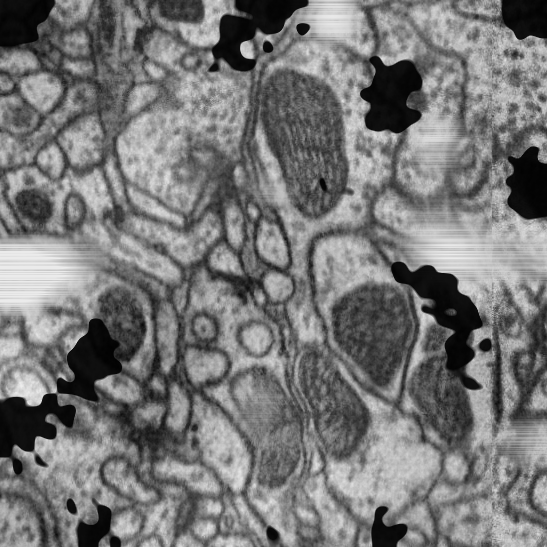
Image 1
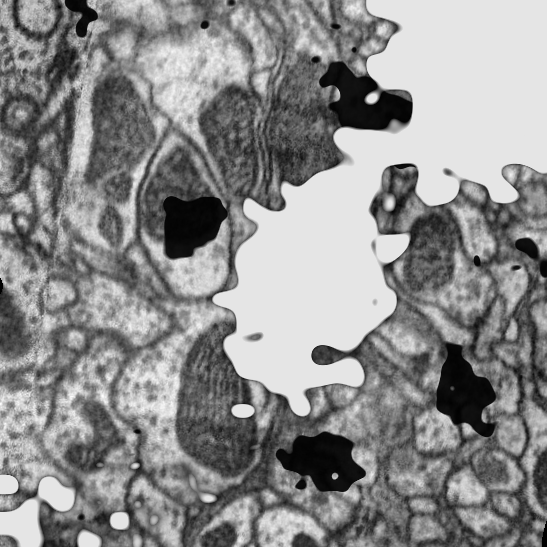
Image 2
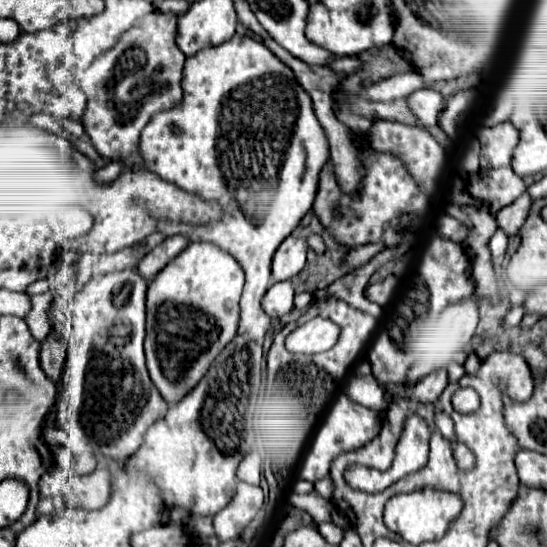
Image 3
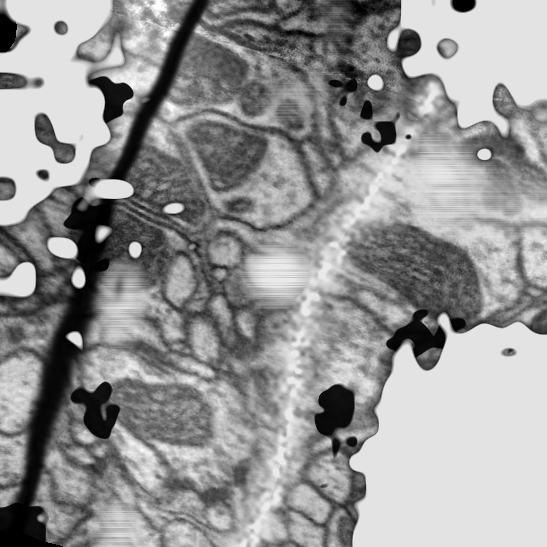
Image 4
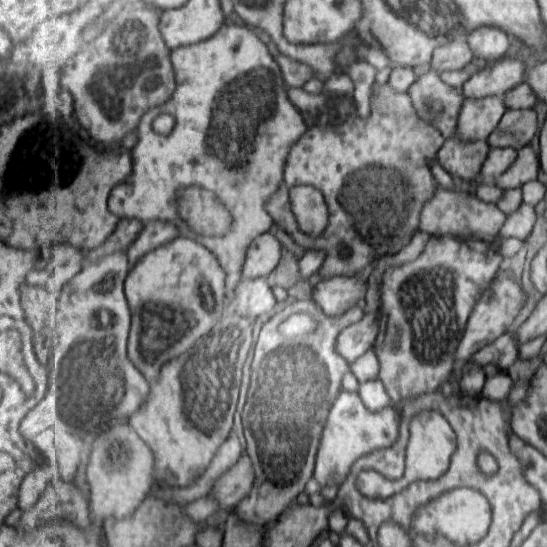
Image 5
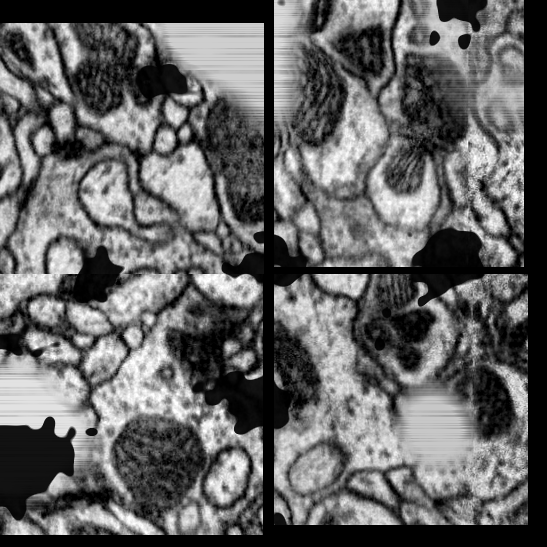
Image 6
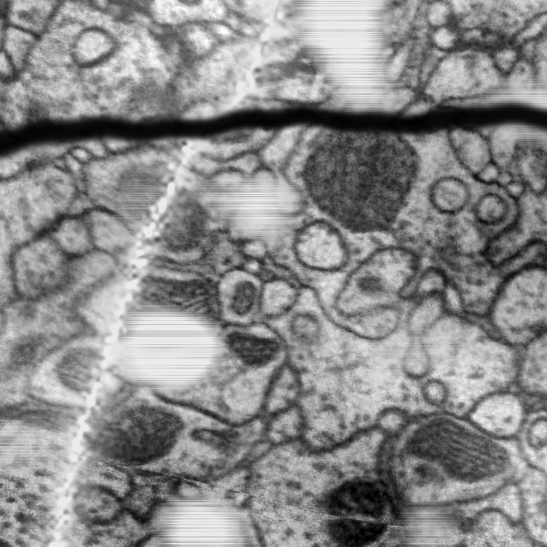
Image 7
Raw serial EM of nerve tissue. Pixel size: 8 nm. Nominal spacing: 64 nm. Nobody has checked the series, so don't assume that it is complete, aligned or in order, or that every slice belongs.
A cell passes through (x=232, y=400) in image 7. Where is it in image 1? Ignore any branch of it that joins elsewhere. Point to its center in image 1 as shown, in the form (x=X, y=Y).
(x=369, y=324)

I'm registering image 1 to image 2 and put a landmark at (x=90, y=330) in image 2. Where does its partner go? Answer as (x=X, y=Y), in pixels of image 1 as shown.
(x=443, y=187)

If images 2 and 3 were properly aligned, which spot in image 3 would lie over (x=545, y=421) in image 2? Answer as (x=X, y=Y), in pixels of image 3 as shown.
(x=542, y=163)

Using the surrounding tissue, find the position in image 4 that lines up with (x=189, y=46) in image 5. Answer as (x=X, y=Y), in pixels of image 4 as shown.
(x=517, y=245)

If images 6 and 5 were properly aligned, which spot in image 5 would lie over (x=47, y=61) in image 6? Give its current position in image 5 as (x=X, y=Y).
(x=489, y=312)

